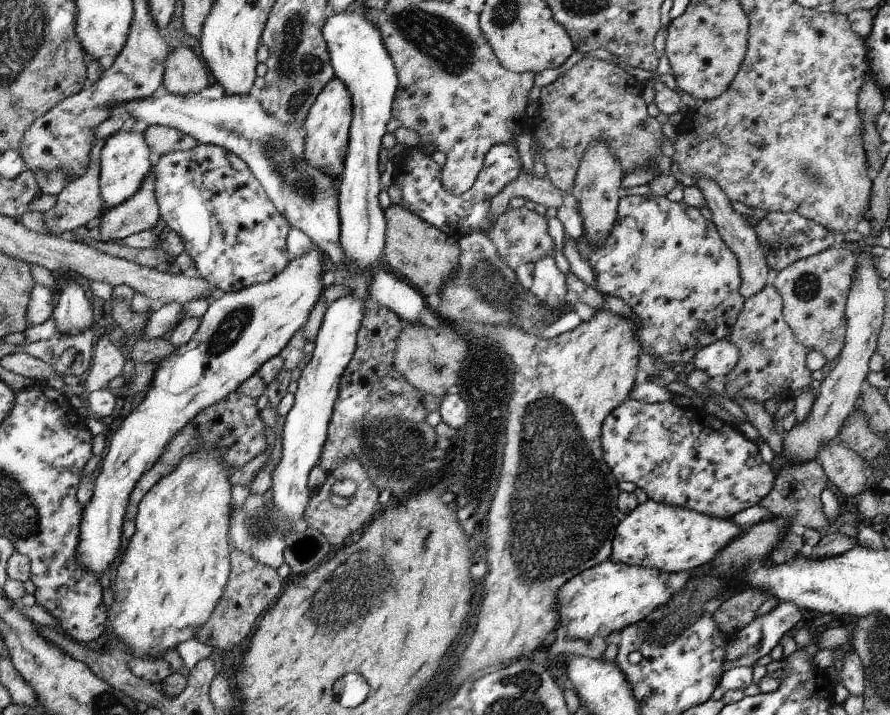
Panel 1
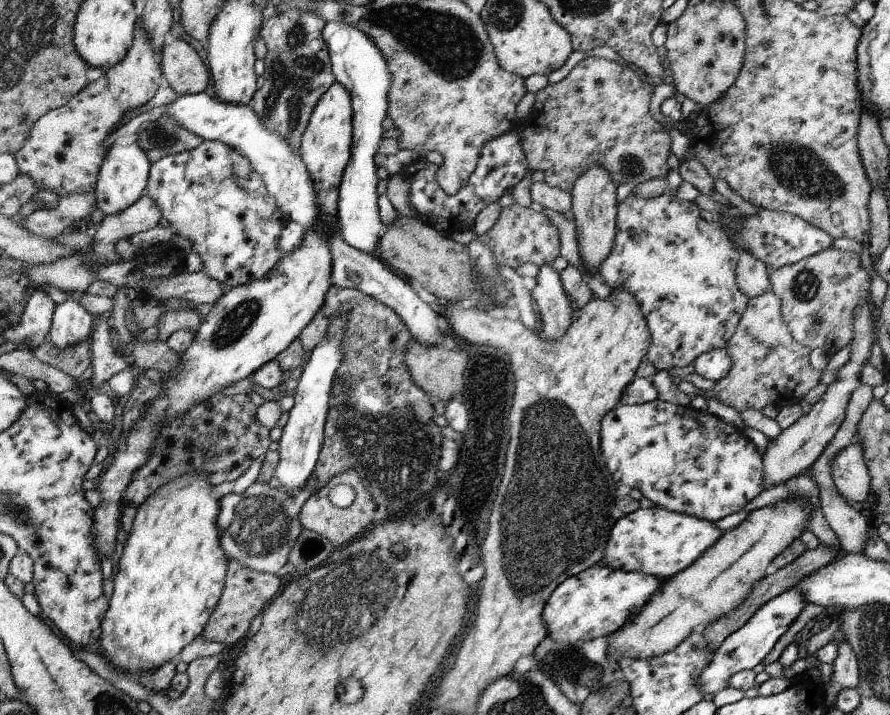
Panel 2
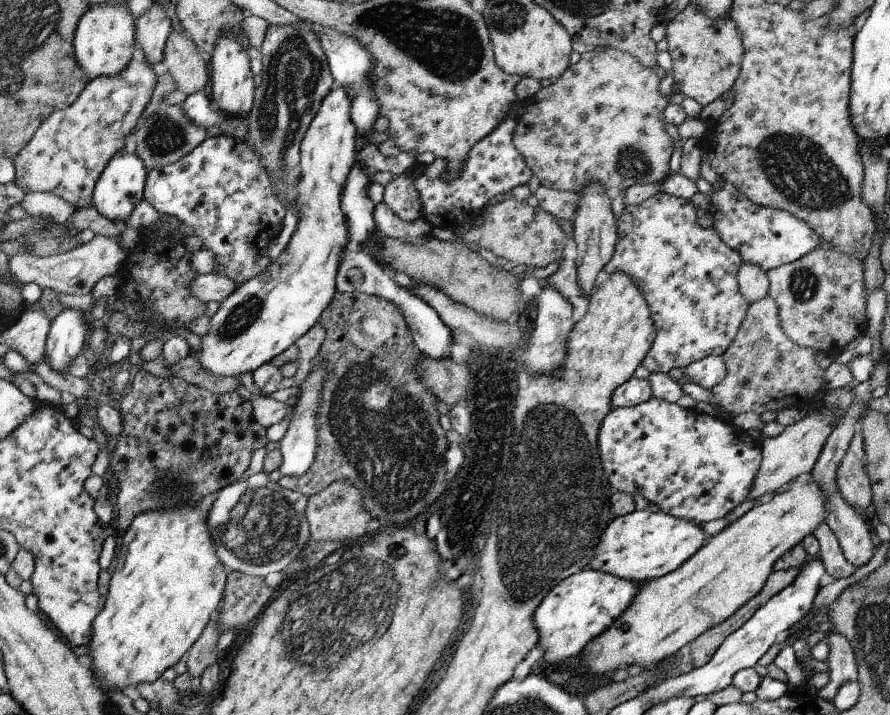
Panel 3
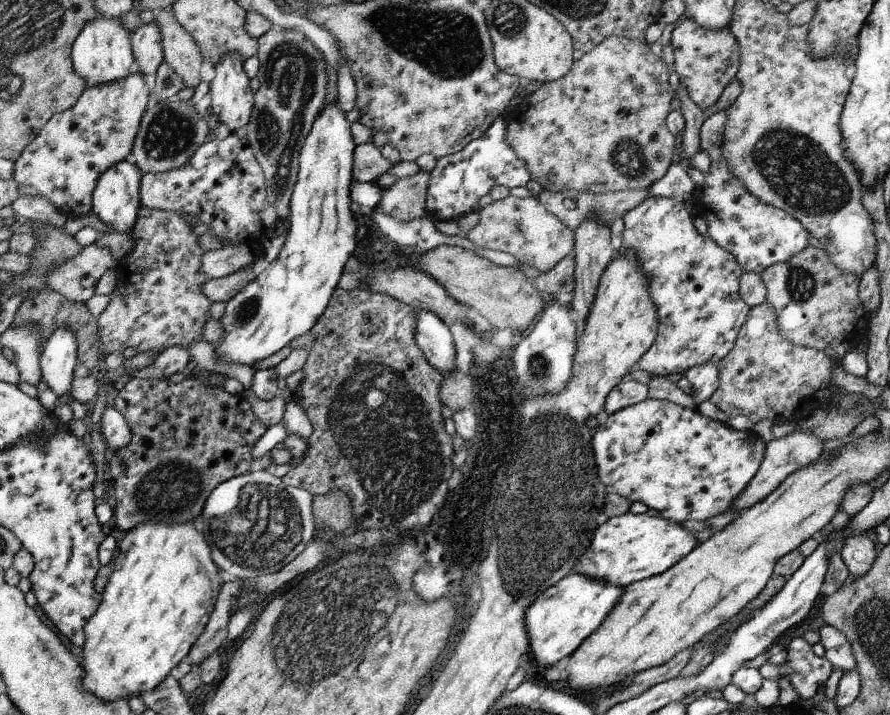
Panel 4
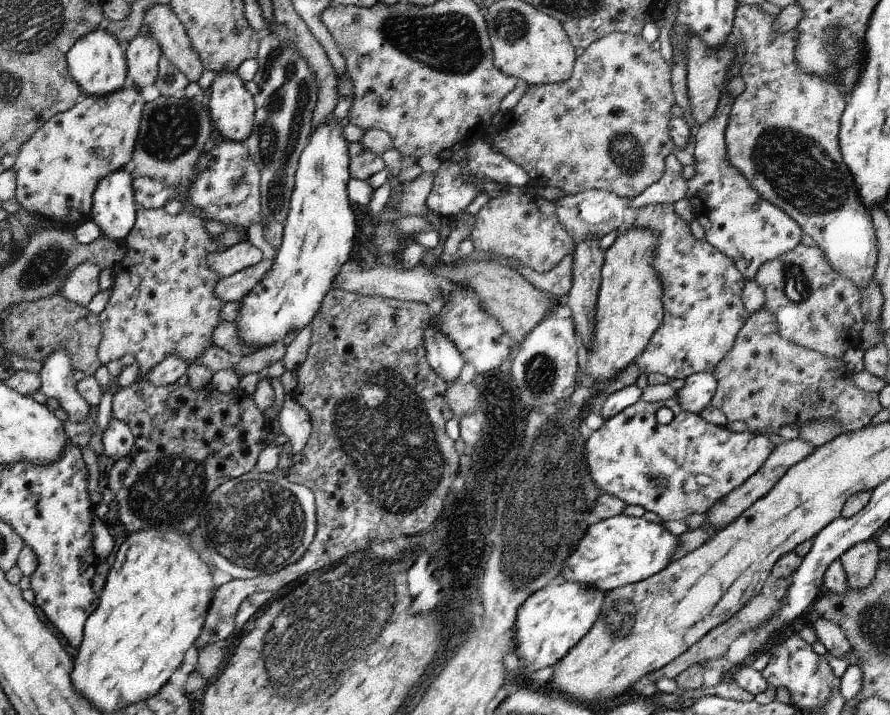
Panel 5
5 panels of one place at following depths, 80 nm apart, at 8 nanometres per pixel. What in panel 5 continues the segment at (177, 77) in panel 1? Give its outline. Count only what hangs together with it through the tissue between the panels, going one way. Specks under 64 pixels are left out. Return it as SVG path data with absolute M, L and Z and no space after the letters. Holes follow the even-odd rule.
M156 4L152 8L148 8L145 12L144 23L148 24L150 33L154 36L156 42L161 47L163 56L166 56L186 78L188 82L199 82L202 72L204 72L203 63L200 56L196 54L196 50L192 48L190 44L190 36L184 29L184 24L176 17L176 14L171 10L169 6L162 6L162 4Z

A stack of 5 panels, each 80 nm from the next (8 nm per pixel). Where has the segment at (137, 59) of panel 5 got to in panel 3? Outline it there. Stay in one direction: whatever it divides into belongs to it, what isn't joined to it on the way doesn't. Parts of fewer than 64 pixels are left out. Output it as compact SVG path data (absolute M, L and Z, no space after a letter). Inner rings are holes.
M155 2L148 12L138 19L138 44L151 65L164 60L165 44L172 30L166 12Z

